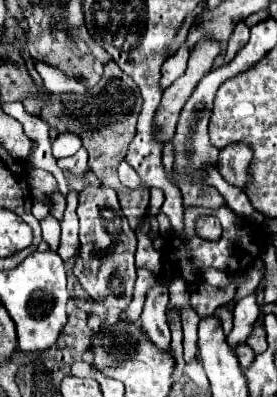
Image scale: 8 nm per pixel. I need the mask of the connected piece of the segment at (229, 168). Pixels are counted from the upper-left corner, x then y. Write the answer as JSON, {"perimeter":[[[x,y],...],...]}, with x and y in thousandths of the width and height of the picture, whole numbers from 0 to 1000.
{"perimeter":[[[827,363],[827,368],[798,373],[798,383],[791,383],[791,433],[805,438],[805,448],[827,463],[877,474],[884,418],[899,418],[906,388],[913,383],[899,383],[899,363]]]}

